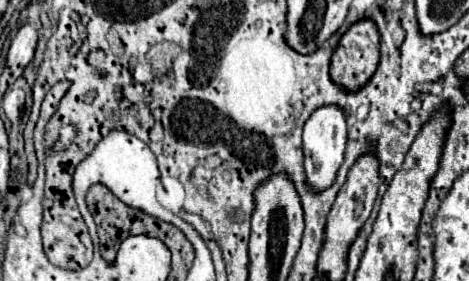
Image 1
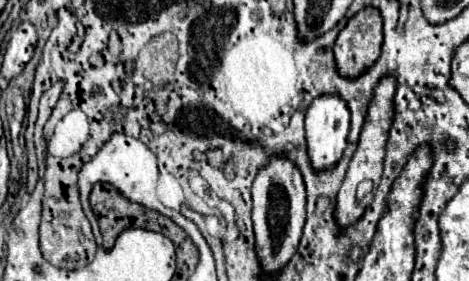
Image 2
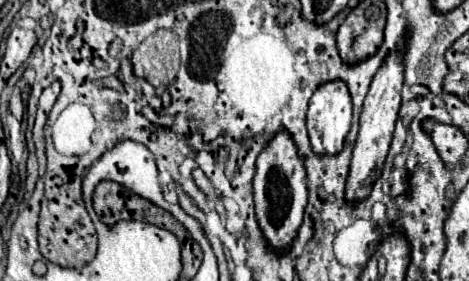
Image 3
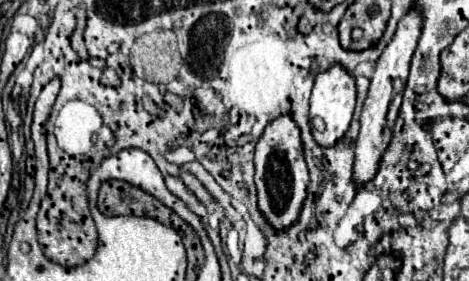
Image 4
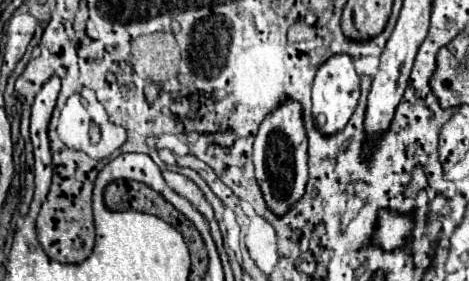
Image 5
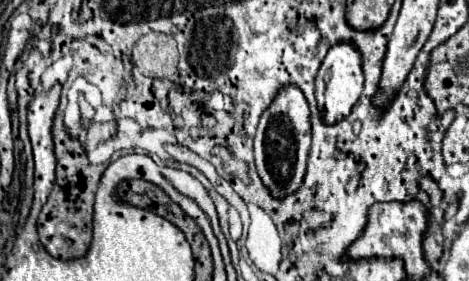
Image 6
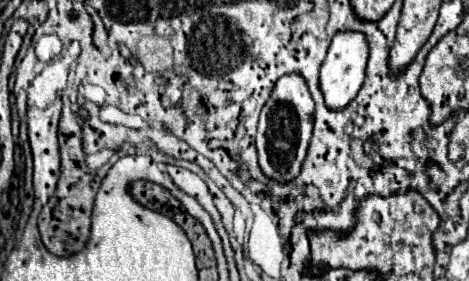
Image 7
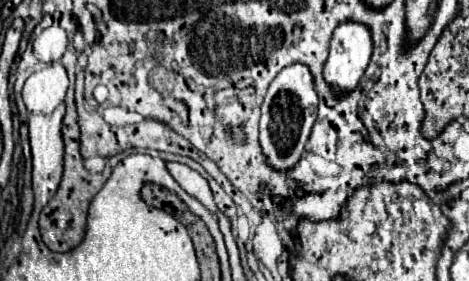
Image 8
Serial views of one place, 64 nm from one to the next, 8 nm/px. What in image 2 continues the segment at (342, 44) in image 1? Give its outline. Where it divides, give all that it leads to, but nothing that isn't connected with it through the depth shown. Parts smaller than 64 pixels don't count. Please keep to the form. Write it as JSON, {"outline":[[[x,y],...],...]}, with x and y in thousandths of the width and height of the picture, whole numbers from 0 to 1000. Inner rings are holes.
{"outline":[[[802,21],[772,28],[742,85],[725,107],[712,199],[721,256],[729,270],[763,270],[789,242],[810,199],[814,164],[814,71]]]}

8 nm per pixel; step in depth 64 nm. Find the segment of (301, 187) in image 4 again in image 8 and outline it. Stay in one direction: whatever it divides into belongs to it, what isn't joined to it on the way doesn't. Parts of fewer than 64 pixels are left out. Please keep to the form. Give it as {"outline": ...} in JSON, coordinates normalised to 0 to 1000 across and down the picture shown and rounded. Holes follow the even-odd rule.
{"outline":[[[618,228],[580,285],[559,370],[559,420],[554,420],[554,512],[567,577],[580,598],[614,605],[640,569],[665,441],[674,427],[674,384],[678,384],[678,342],[665,256],[657,256],[652,228]]]}

